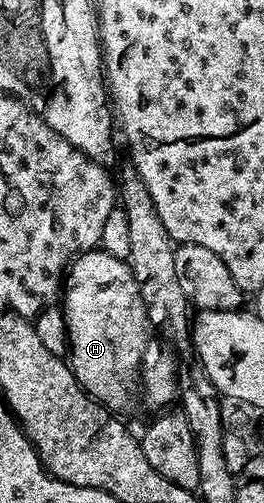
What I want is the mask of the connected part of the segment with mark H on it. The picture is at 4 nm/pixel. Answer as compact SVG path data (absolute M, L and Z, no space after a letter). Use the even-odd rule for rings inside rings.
M101 249L86 251L71 262L64 276L64 290L60 295L60 310L66 323L68 340L68 366L86 394L109 411L122 413L140 395L142 358L152 328L146 319L144 301L130 272L129 262L117 259Z

